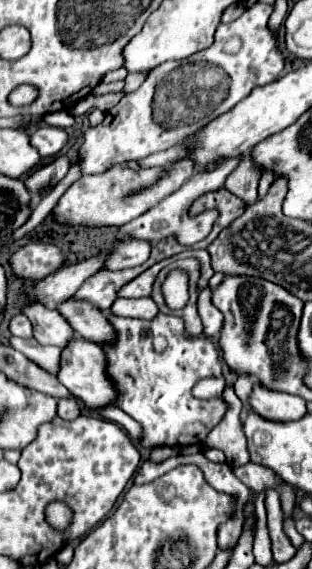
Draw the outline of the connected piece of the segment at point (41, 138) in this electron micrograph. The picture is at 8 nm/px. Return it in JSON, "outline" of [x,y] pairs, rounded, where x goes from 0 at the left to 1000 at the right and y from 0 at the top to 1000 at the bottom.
{"outline":[[[128,223],[96,237],[96,255],[135,272],[135,276],[167,276],[179,272],[218,248],[218,237],[205,227],[186,223]]]}

